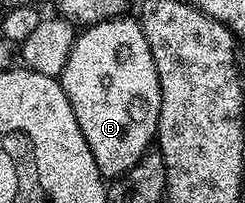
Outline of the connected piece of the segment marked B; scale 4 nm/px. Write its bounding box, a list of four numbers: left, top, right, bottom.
[60,16,162,180]

